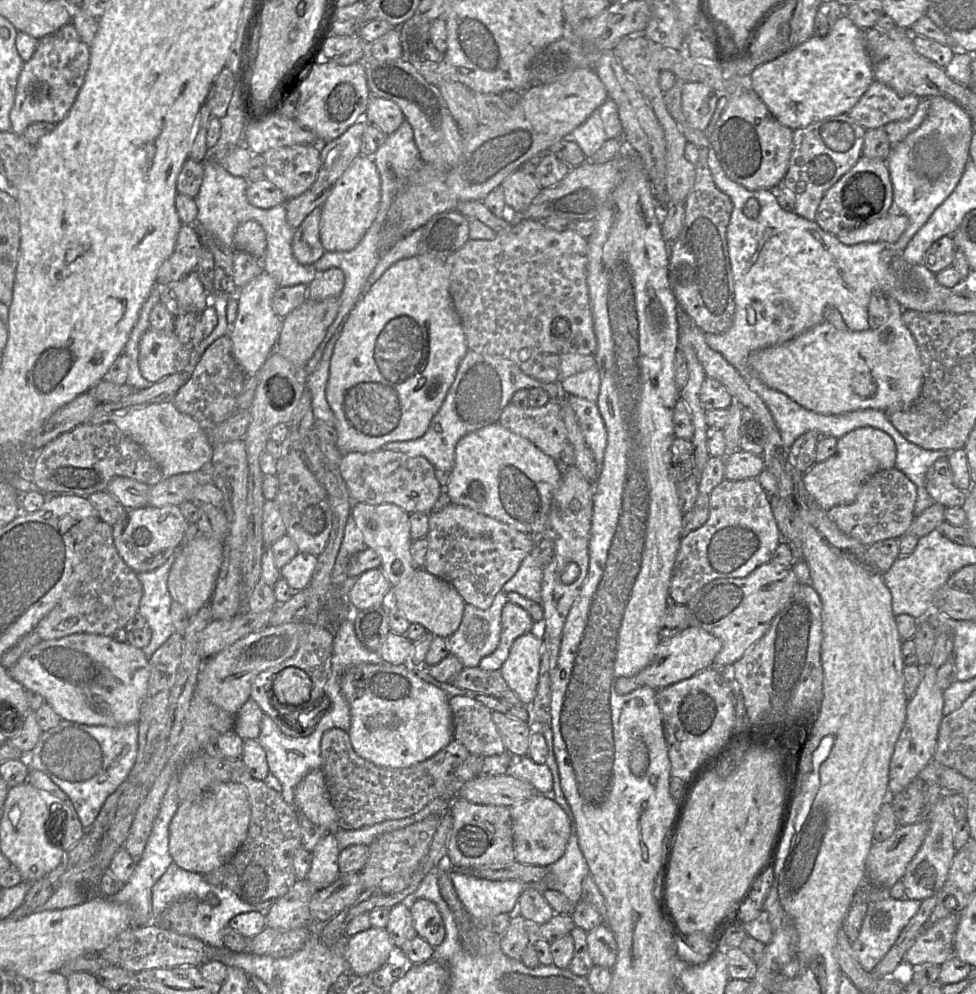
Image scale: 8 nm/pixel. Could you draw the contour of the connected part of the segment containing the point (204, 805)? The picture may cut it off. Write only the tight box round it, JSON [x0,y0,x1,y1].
[169,783,251,873]

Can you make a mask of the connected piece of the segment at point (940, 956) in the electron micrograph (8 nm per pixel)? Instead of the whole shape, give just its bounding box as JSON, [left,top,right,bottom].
[904,915,959,966]

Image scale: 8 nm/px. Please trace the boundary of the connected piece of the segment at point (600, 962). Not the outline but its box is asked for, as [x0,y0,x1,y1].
[587,923,618,968]

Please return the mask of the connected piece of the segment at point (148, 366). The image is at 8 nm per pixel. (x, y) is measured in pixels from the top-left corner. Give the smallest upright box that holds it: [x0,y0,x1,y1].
[138,328,193,384]

